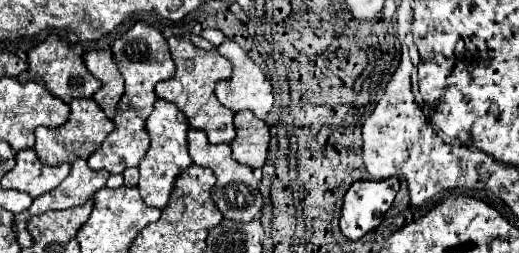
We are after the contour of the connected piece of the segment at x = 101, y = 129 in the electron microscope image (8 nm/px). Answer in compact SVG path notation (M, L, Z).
M75 98L73 102L69 102L69 106L71 106L71 114L63 126L35 130L35 138L37 138L35 150L41 162L47 166L57 166L63 162L73 164L77 158L89 158L89 154L97 150L105 140L105 136L115 128L115 124L105 116L105 112L97 106L93 98Z

